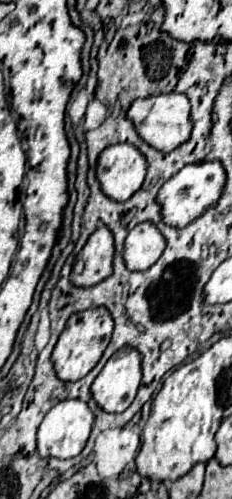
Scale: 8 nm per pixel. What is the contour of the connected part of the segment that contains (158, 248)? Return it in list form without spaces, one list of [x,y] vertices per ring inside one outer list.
[[[152,223],[136,225],[124,241],[124,263],[130,271],[150,269],[164,253],[166,239]]]

